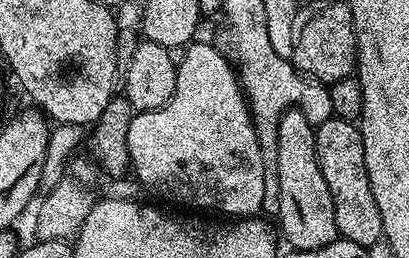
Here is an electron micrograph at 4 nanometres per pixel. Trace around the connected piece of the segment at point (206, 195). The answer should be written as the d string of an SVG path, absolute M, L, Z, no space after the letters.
M202 40L192 42L182 54L177 62L177 80L170 100L156 110L138 111L131 119L127 147L133 174L135 170L145 189L171 202L184 202L187 206L216 206L236 219L258 215L263 202L268 201L265 164L261 160L261 144L257 140L255 122L251 119L236 67L226 53L223 55L217 47Z

